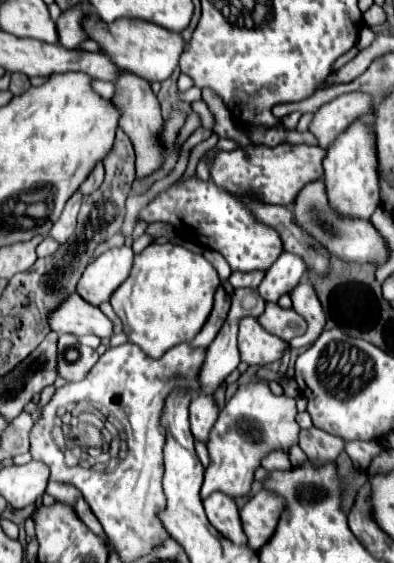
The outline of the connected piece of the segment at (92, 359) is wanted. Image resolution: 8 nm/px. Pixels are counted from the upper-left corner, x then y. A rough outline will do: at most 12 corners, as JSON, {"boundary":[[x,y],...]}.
{"boundary":[[74,336],[58,340],[58,376],[84,380],[98,352],[80,346]]}

